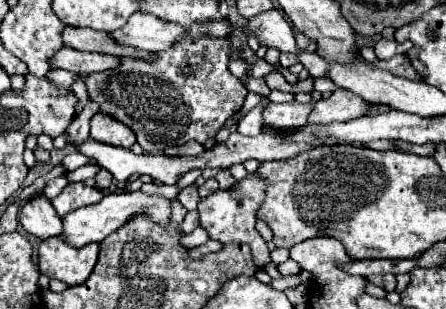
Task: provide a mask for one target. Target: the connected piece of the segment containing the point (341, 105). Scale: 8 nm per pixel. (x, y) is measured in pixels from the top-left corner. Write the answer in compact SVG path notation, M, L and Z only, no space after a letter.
M334 90L330 98L318 100L308 116L308 124L348 122L366 114L368 102L348 90Z

